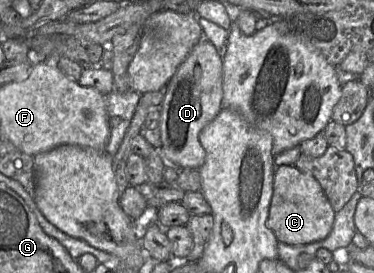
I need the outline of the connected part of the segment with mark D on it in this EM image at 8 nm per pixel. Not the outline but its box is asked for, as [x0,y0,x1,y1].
[160,37,223,169]

